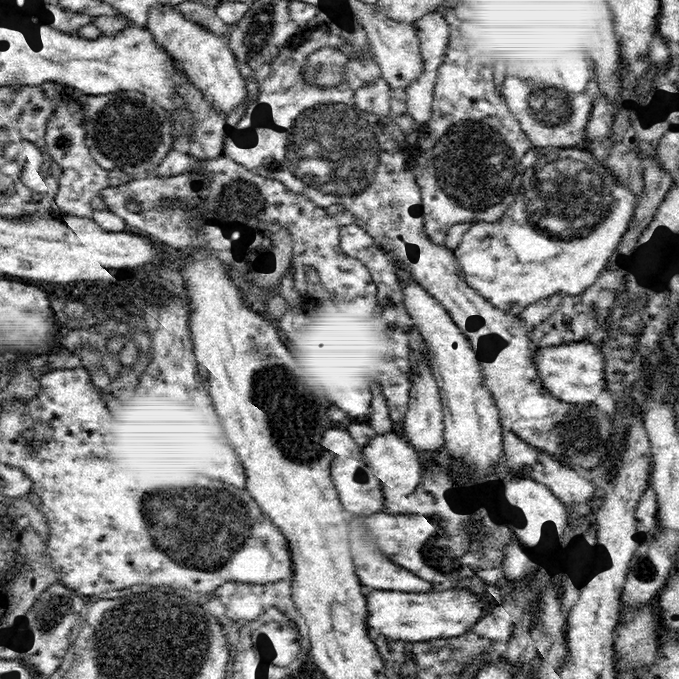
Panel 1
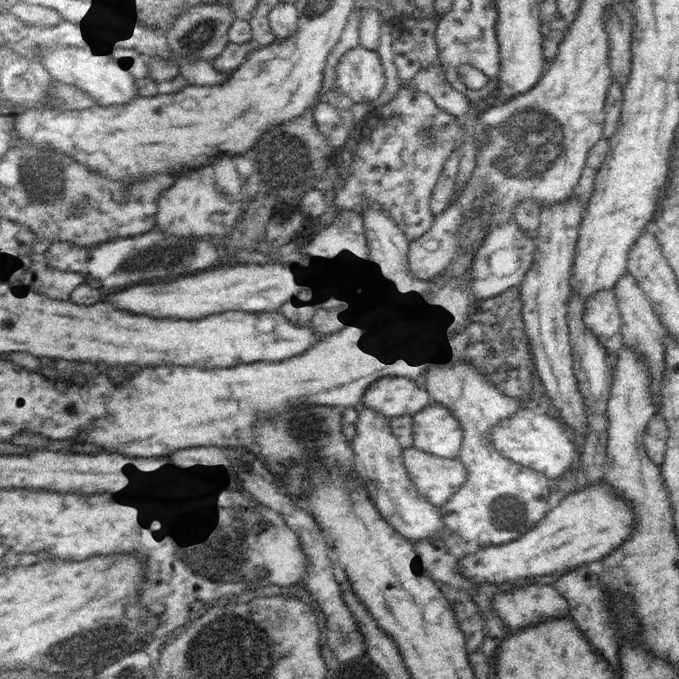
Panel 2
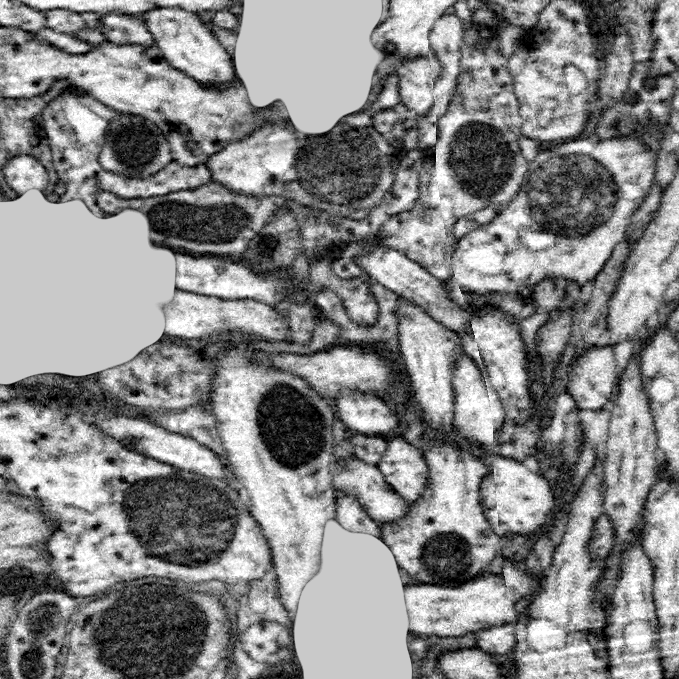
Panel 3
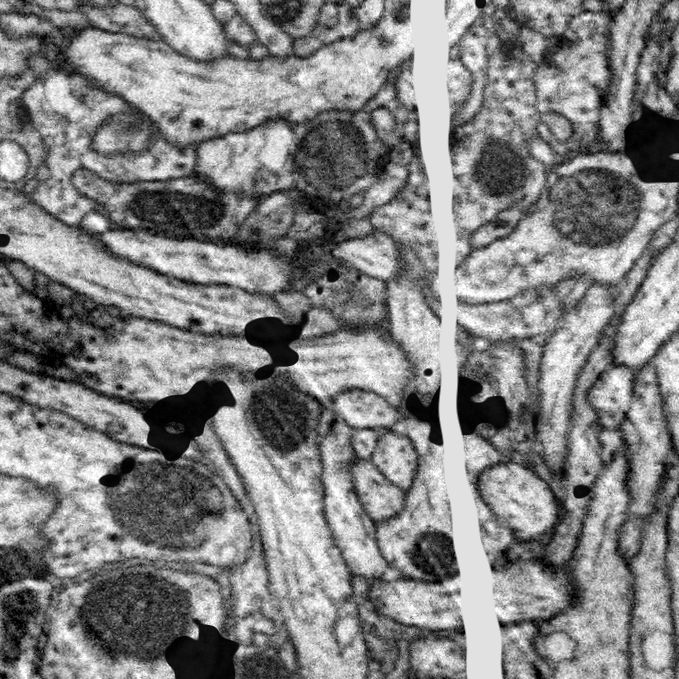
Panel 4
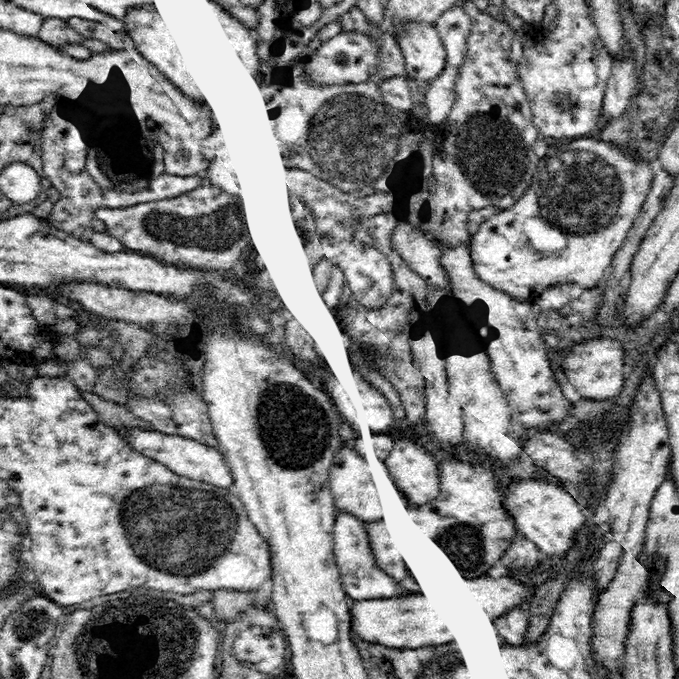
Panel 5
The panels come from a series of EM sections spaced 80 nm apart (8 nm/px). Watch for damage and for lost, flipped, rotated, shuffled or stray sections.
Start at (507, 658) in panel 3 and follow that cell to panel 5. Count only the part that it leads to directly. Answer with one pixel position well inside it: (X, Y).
(513, 627)

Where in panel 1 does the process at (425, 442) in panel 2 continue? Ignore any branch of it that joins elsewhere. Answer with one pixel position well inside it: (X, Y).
(394, 471)

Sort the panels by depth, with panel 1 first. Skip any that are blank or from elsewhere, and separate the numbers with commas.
1, 5, 3, 4, 2

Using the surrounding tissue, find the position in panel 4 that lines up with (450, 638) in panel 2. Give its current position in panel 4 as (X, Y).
(352, 658)

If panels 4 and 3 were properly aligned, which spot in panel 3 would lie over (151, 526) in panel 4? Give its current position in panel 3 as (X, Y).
(164, 539)

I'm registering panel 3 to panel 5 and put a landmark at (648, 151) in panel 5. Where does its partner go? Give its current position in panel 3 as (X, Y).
(644, 155)

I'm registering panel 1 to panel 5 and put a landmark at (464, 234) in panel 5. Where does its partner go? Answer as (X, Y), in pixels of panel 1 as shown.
(443, 244)

